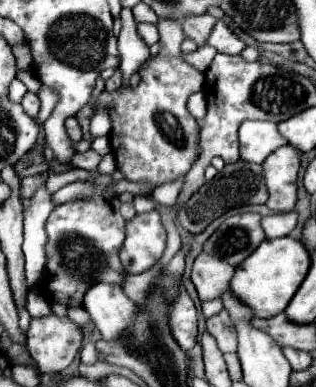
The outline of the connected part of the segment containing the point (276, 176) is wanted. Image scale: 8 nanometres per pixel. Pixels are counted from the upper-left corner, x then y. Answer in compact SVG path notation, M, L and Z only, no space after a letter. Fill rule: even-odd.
M284 145L270 153L264 167L264 183L268 189L268 209L272 211L292 211L296 203L296 179L300 169L300 151L292 145Z

